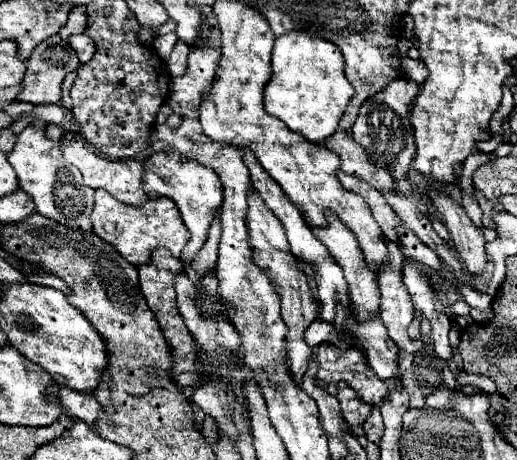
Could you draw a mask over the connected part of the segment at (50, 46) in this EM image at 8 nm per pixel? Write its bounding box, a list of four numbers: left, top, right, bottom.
[17,36,79,106]

